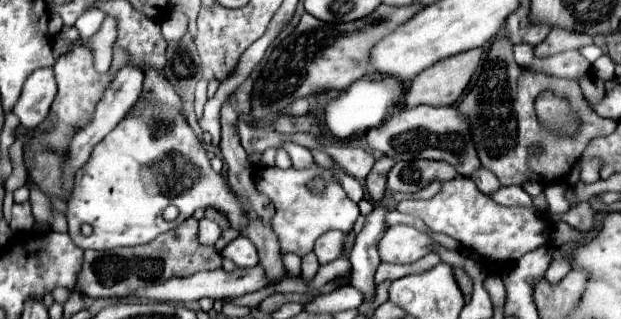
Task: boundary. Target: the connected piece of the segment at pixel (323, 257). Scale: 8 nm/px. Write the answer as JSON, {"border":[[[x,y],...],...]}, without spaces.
{"border":[[[328,231],[320,239],[316,239],[314,253],[320,263],[330,263],[340,257],[340,245],[342,245],[342,231]]]}

